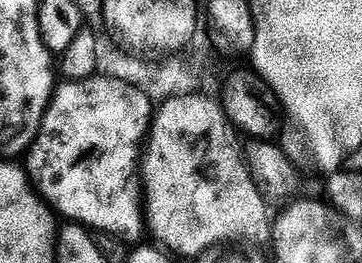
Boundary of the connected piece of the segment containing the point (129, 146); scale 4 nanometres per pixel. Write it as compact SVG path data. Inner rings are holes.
M105 77L85 79L82 83L63 82L55 90L42 118L42 128L25 156L24 167L28 178L39 196L61 218L63 215L63 220L81 223L98 233L117 236L127 244L137 244L142 231L144 235L144 203L139 188L138 191L134 188L134 181L136 185L151 126L152 102L132 85Z

